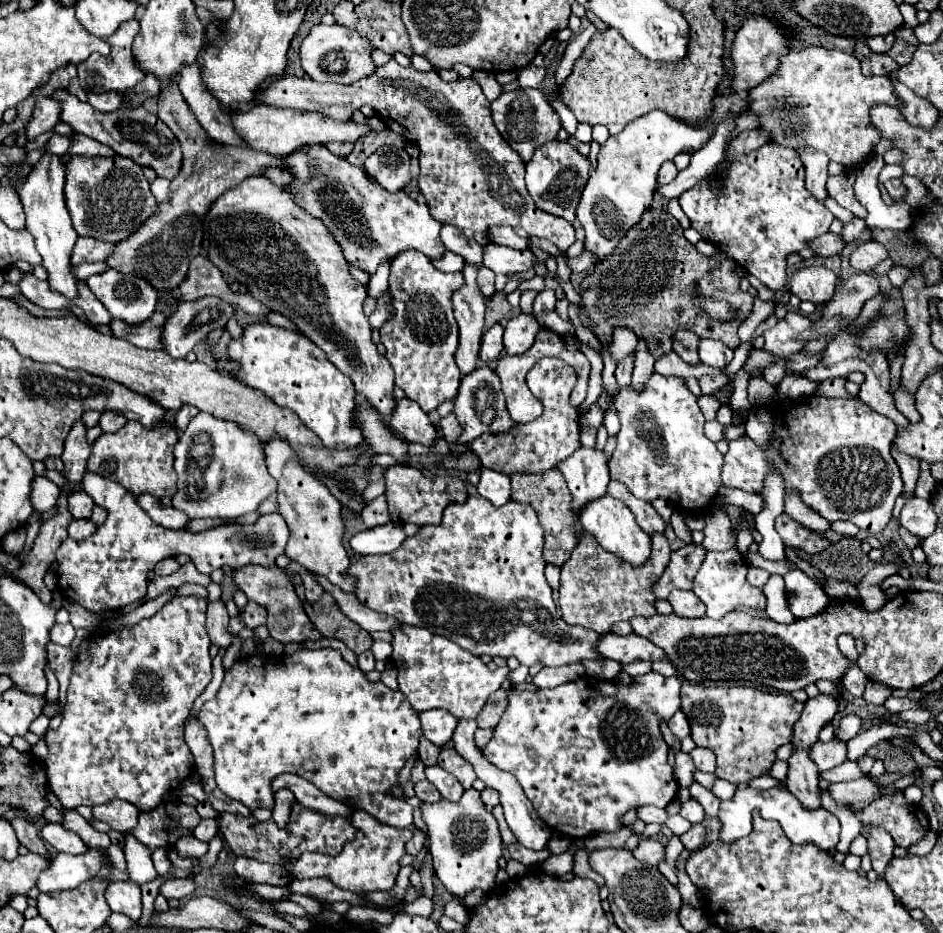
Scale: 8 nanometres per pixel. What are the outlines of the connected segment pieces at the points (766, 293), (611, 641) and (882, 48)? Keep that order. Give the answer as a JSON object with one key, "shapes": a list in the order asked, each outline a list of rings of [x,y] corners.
{"shapes":[[[[747,275],[747,280],[749,283],[756,287],[758,292],[758,297],[760,297],[764,301],[774,301],[774,292],[772,292],[769,288],[764,288],[765,285],[761,283],[756,277],[753,277],[753,275]]],[[[607,633],[607,635],[599,637],[599,643],[595,649],[601,657],[615,659],[619,663],[631,663],[637,659],[643,659],[643,661],[667,659],[663,649],[655,647],[651,641],[647,641],[645,637],[639,637],[639,635],[621,637],[615,633]]],[[[881,35],[881,37],[869,37],[865,41],[865,45],[873,51],[873,53],[887,53],[891,49],[895,41],[895,35]]]]}

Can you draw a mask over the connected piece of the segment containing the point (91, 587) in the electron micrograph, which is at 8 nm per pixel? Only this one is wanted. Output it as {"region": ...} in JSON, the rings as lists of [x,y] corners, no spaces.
{"region":[[[85,473],[83,485],[93,501],[109,511],[109,517],[103,525],[99,525],[95,535],[83,541],[63,541],[63,545],[57,549],[57,579],[65,599],[79,603],[93,613],[119,609],[145,597],[147,573],[161,559],[185,553],[191,557],[195,567],[207,575],[223,565],[231,569],[243,565],[275,565],[275,557],[285,551],[289,539],[289,529],[279,513],[261,515],[253,525],[229,523],[201,533],[173,531],[157,525],[139,507],[137,499],[131,497],[127,489],[123,489],[123,485],[107,481],[95,473]]]}

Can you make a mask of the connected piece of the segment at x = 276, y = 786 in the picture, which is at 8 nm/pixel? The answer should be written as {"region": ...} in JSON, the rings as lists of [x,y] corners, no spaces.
{"region":[[[283,773],[281,777],[275,777],[273,781],[273,791],[279,791],[281,787],[287,787],[295,793],[297,801],[307,807],[307,809],[313,809],[313,811],[319,811],[323,815],[341,815],[341,817],[349,817],[353,813],[353,809],[349,805],[343,805],[343,803],[337,803],[335,799],[327,797],[323,791],[315,789],[315,785],[307,783],[305,779],[301,777],[295,777],[291,773]]]}

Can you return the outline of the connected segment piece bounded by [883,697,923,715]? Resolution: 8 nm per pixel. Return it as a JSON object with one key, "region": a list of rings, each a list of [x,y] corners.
{"region":[[[889,697],[883,707],[885,707],[889,713],[897,715],[897,713],[907,711],[907,709],[921,709],[923,705],[921,705],[921,703],[911,703],[909,699],[895,699],[895,697]]]}

